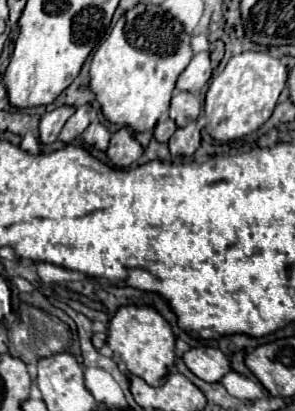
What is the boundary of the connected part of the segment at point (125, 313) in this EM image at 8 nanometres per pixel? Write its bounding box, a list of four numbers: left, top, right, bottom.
[107,305,175,387]

